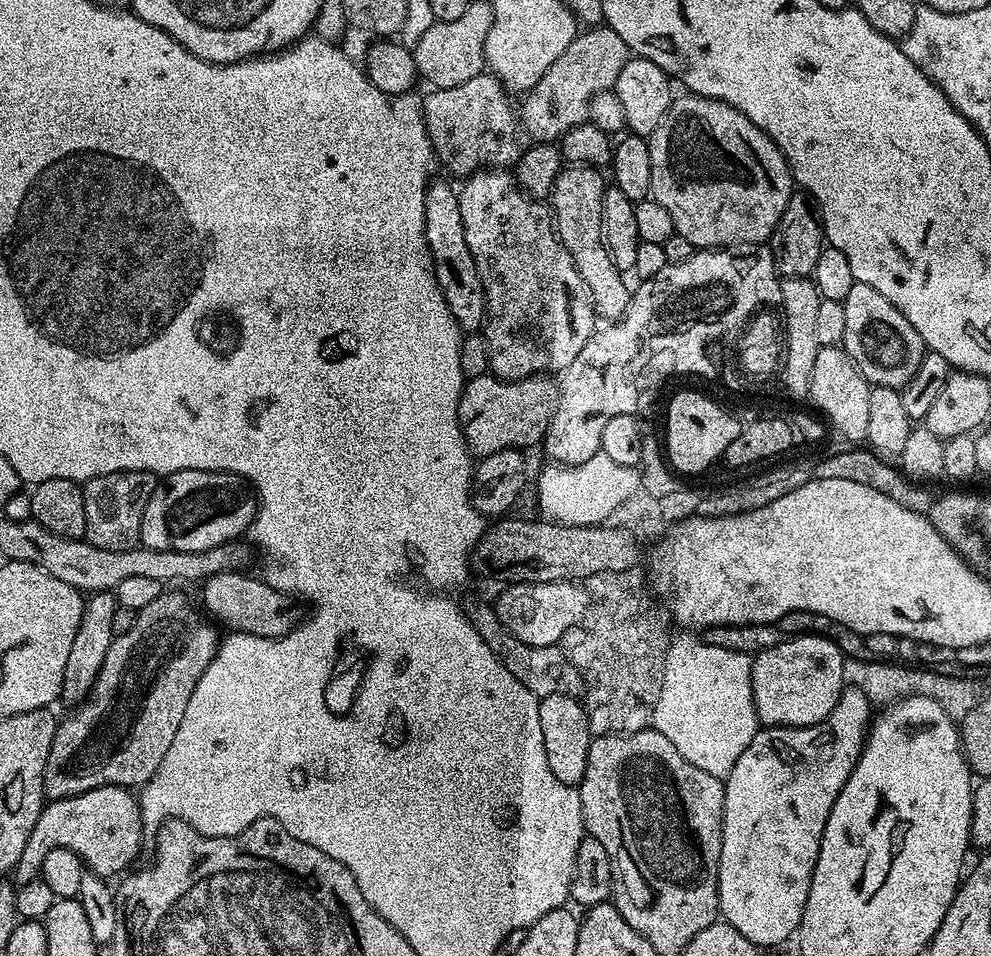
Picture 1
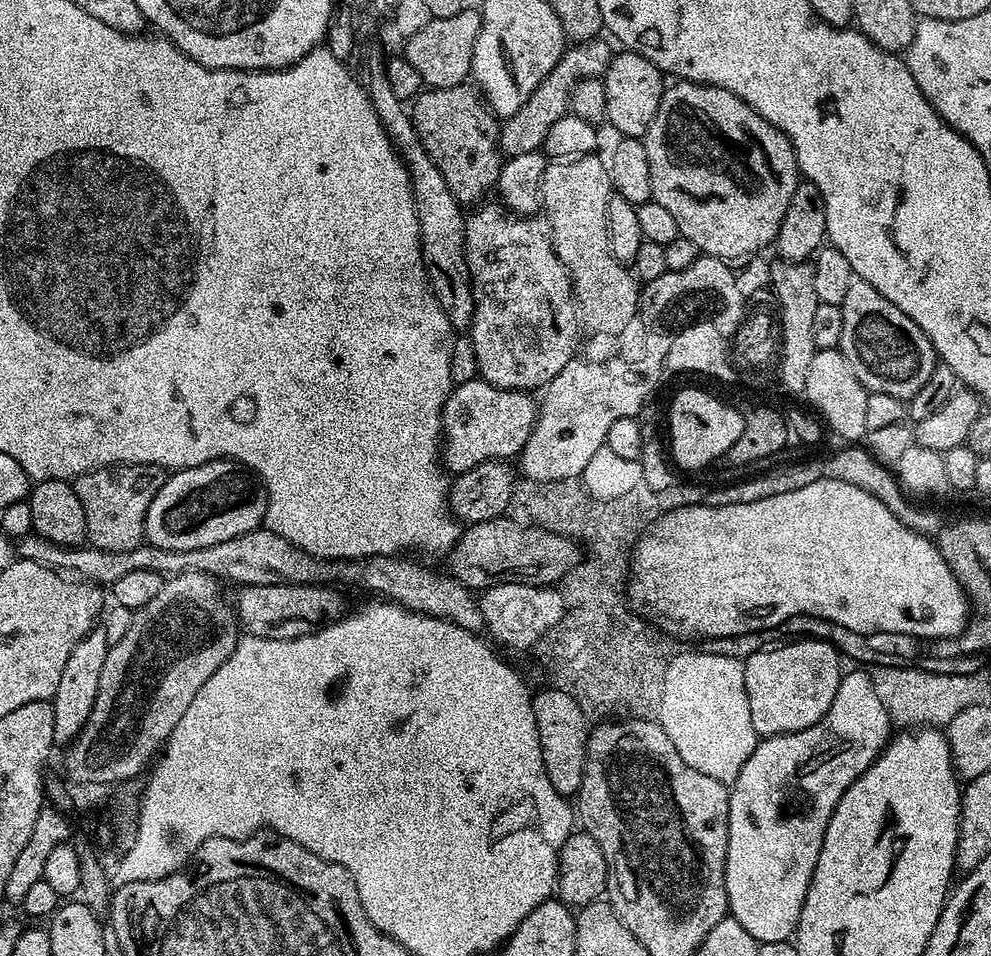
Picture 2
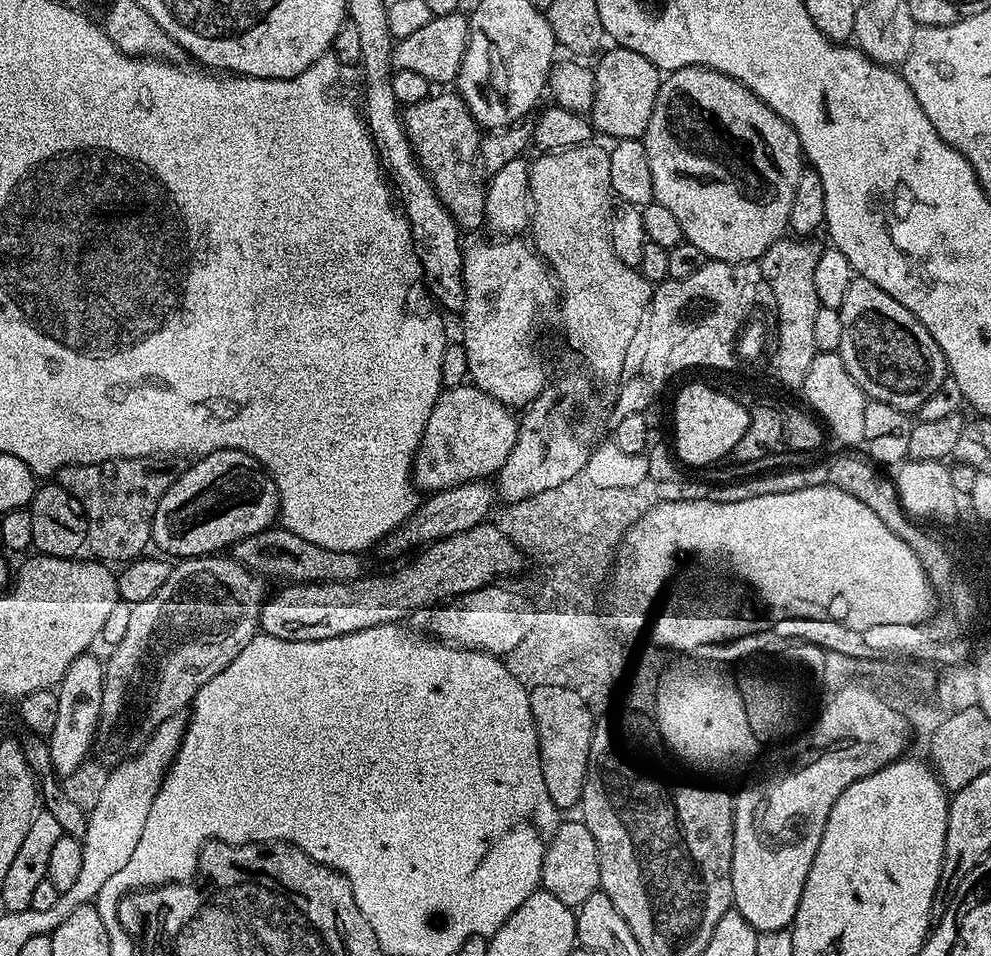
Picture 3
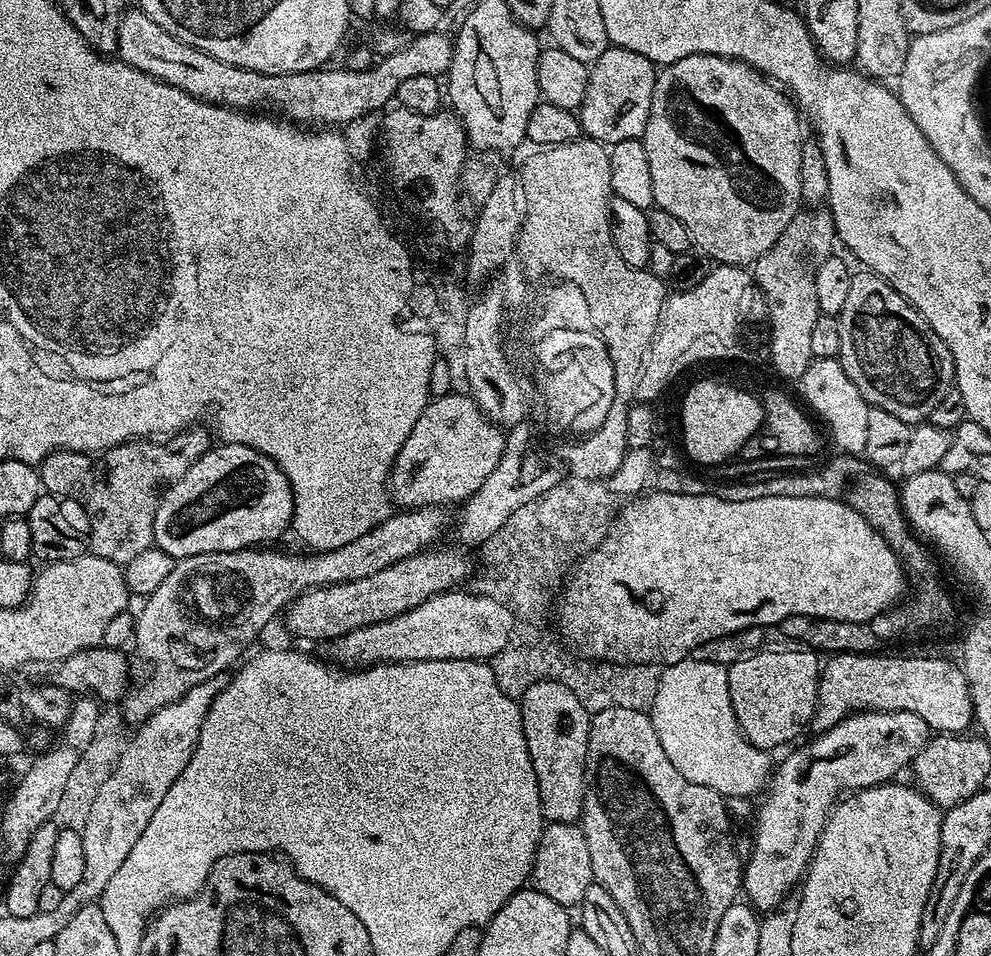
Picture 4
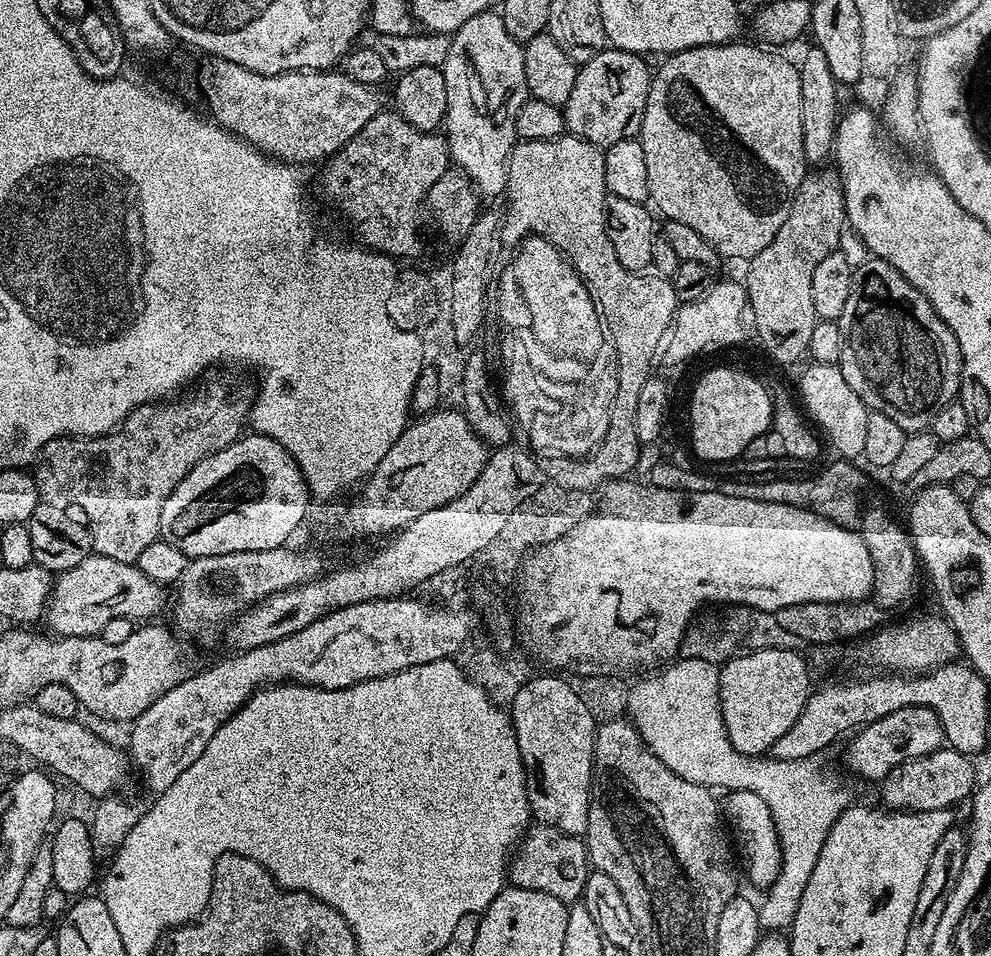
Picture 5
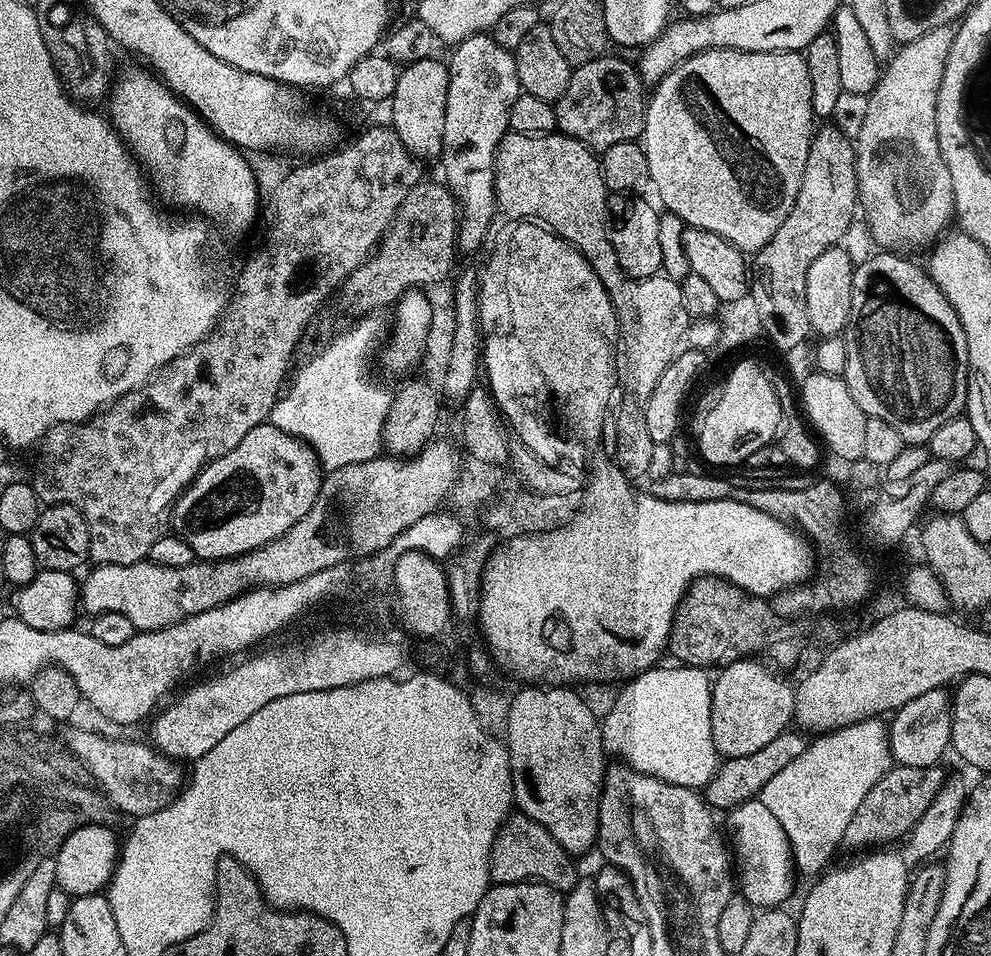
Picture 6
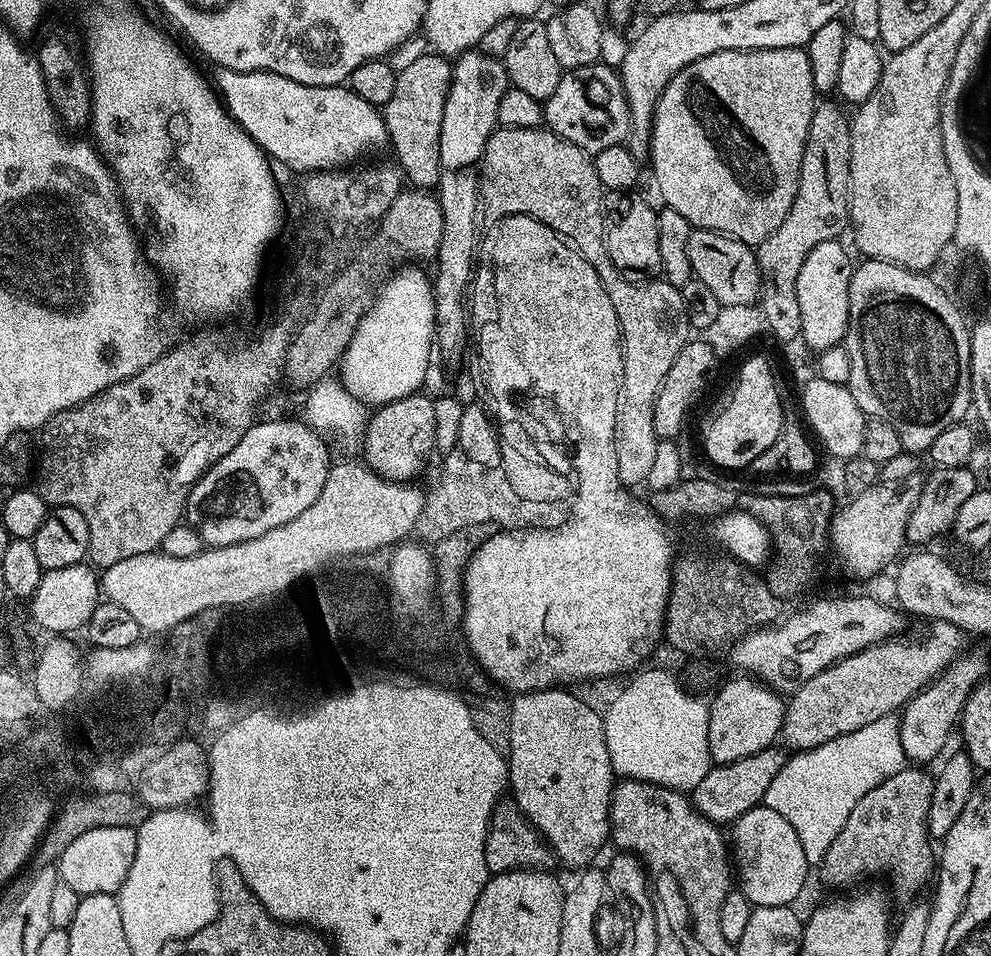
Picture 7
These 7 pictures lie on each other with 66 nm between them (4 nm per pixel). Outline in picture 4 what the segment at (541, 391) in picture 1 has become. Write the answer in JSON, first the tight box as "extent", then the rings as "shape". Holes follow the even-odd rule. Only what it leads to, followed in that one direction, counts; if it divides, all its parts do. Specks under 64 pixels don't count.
{"extent":[388,394,505,510],"shape":[[[449,394],[429,399],[422,410],[418,422],[414,422],[414,430],[410,430],[410,438],[402,446],[396,461],[392,463],[392,475],[388,478],[388,491],[401,509],[411,510],[425,508],[431,504],[437,506],[459,505],[468,500],[490,478],[494,466],[504,453],[505,433],[500,425],[490,422],[482,414],[480,407],[467,394]]]}

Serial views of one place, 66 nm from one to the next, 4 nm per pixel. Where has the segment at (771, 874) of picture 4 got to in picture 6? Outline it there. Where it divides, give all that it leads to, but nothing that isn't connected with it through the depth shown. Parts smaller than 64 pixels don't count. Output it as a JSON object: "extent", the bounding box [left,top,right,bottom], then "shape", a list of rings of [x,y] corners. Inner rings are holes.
{"extent":[888,687,952,768],"shape":[[[940,687],[928,690],[897,708],[888,724],[888,741],[897,765],[919,768],[939,765],[944,751],[947,753],[952,743],[952,696],[949,689]]]}

